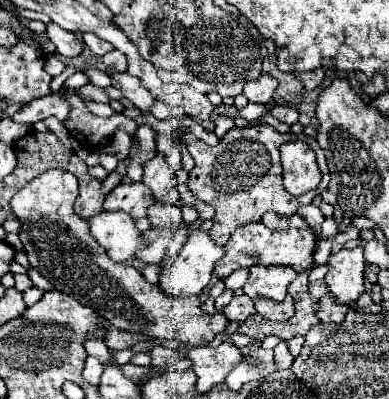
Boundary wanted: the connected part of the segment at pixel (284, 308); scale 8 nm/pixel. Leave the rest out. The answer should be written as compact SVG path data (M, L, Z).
M290 294L284 298L284 302L272 302L266 298L256 298L254 304L256 304L258 314L262 314L268 320L280 322L280 320L288 320L294 314L294 298Z

